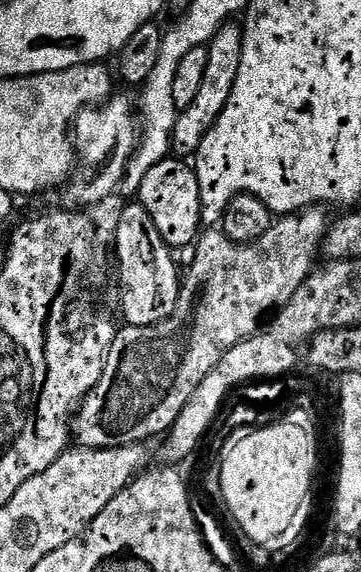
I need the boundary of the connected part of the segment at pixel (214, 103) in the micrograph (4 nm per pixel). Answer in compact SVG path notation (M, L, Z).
M227 22L210 40L208 45L208 71L204 74L204 83L196 94L192 106L181 109L174 127L173 151L179 157L190 158L197 153L204 142L208 130L220 118L224 106L228 106L228 98L232 98L232 86L236 86L236 74L240 74L240 58L244 50L244 28L241 23Z

